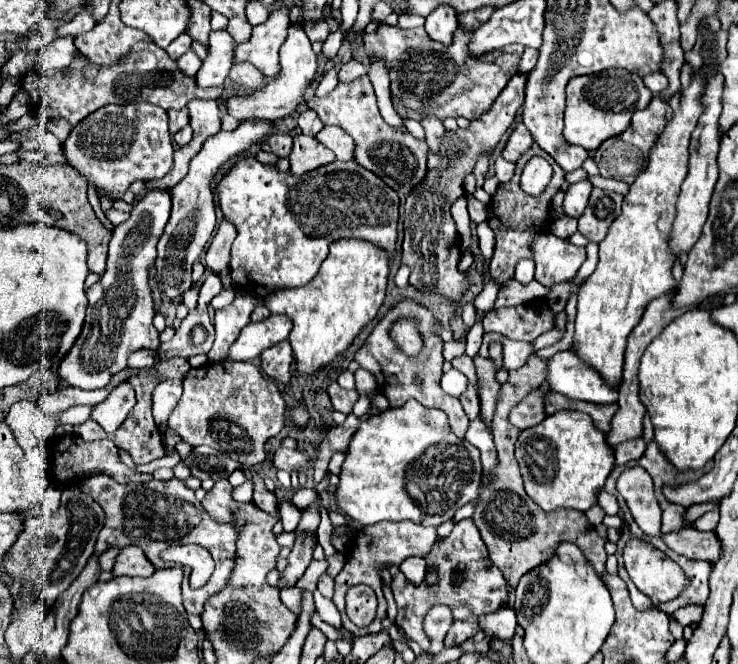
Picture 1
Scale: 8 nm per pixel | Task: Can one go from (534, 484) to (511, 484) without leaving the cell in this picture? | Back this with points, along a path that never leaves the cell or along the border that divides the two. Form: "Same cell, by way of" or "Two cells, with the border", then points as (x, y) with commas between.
Two cells, with the border (520, 431), (519, 437), (515, 442), (514, 455), (517, 459), (527, 494), (546, 511), (573, 509), (585, 513)

